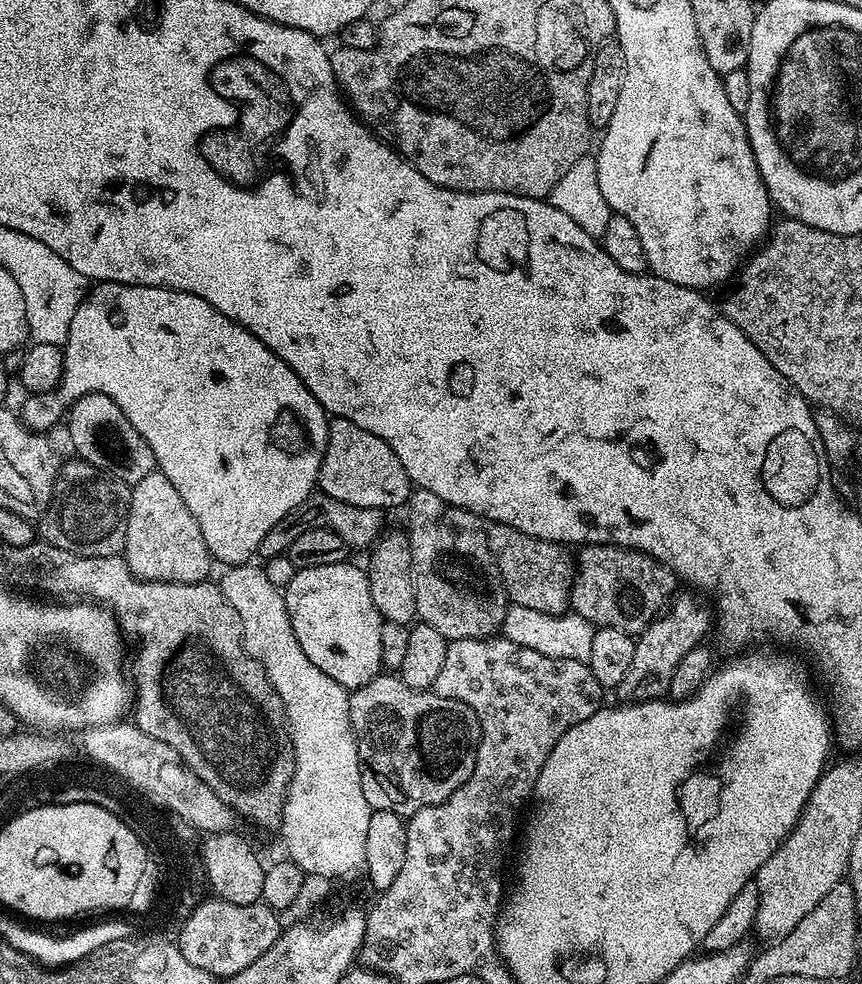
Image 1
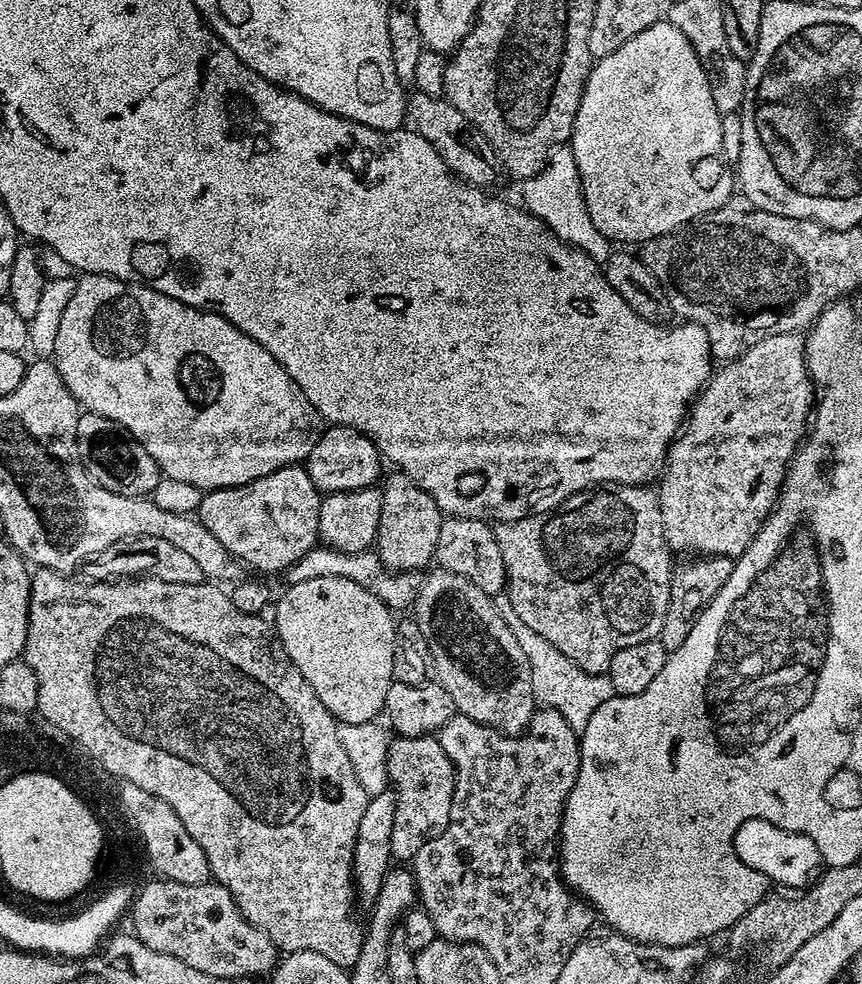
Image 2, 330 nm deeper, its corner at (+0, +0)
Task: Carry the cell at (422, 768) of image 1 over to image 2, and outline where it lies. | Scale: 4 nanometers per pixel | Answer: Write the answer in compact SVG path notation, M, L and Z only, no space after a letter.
M435 735L396 736L389 743L388 782L396 794L394 834L390 834L393 861L410 862L426 842L446 830L456 789L456 769Z

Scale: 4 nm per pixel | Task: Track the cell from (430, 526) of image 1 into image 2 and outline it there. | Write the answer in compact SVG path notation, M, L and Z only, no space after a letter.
M437 567L435 571L429 571L429 576L419 581L414 605L415 622L430 646L435 679L444 687L446 694L450 694L459 715L497 728L505 736L519 736L527 729L532 715L538 710L538 701L532 692L530 662L526 662L526 653L522 651L522 646L518 646L514 630L508 625L508 620L502 618L493 597L488 596L474 582L462 578L462 574L447 572L442 567Z

